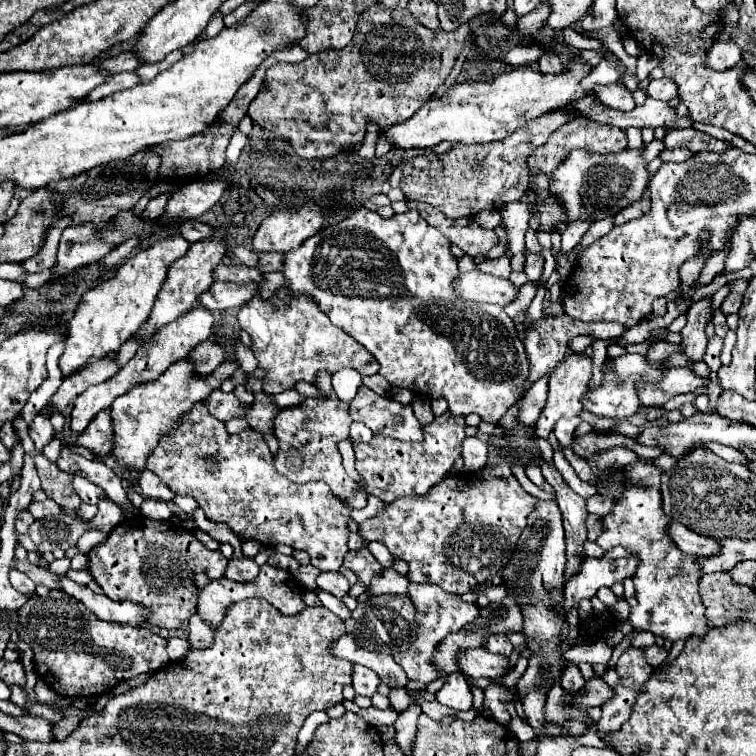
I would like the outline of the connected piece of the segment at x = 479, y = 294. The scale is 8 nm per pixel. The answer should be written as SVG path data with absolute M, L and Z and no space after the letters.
M477 269L455 277L453 289L457 291L459 299L463 299L463 301L497 303L501 307L509 305L513 301L513 297L517 295L515 287L509 283L509 279L487 275Z

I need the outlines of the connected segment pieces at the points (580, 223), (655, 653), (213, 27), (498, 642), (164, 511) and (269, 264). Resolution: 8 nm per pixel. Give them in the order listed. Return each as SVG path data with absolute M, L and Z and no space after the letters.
M589 217L589 219L577 219L577 221L573 221L571 225L567 225L567 229L565 229L563 235L561 235L563 251L573 249L573 247L581 241L581 237L587 233L587 229L591 227L591 223L593 223L593 219Z
M659 645L645 647L643 653L645 653L645 659L647 659L649 665L659 665L659 663L663 663L665 657L667 657L667 651L665 651L663 647L659 647Z
M216 13L207 24L205 34L209 38L215 37L223 30L224 27L223 17L221 17L220 13Z
M491 635L491 637L487 637L485 649L489 649L491 653L501 653L501 655L511 655L511 651L513 651L507 635Z
M143 499L141 515L143 515L143 517L151 517L151 519L159 519L159 521L167 521L173 513L171 513L171 509L167 507L167 503L165 501L159 501L157 499Z
M259 253L259 261L257 261L257 269L261 273L269 273L269 271L281 271L283 267L283 253Z

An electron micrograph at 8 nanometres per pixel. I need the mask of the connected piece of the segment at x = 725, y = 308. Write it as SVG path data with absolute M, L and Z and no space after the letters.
M729 293L727 299L721 303L721 311L723 315L729 315L729 313L737 313L741 307L741 297L737 293Z

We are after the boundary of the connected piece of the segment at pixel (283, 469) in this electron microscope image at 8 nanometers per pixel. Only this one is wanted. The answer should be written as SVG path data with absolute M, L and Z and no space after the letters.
M319 371L319 373L317 373L315 387L325 395L325 399L321 399L321 397L307 397L307 399L305 399L301 405L297 405L297 407L285 407L285 409L281 409L281 411L277 413L277 417L275 417L275 421L273 421L273 423L275 423L273 435L275 435L277 441L279 441L279 451L277 451L275 457L273 457L275 469L277 469L283 477L287 477L287 479L291 479L291 481L295 481L295 483L325 481L325 483L331 487L331 491L335 493L335 497L341 499L345 505L349 505L349 507L353 507L353 509L363 509L363 507L367 505L367 493L345 473L343 463L341 463L341 453L339 453L339 449L337 449L337 443L339 443L341 439L347 439L347 437L349 437L349 425L353 423L353 421L351 421L351 415L347 413L347 405L341 403L341 401L337 399L337 395L333 393L333 387L331 387L331 373L329 373L329 371Z

